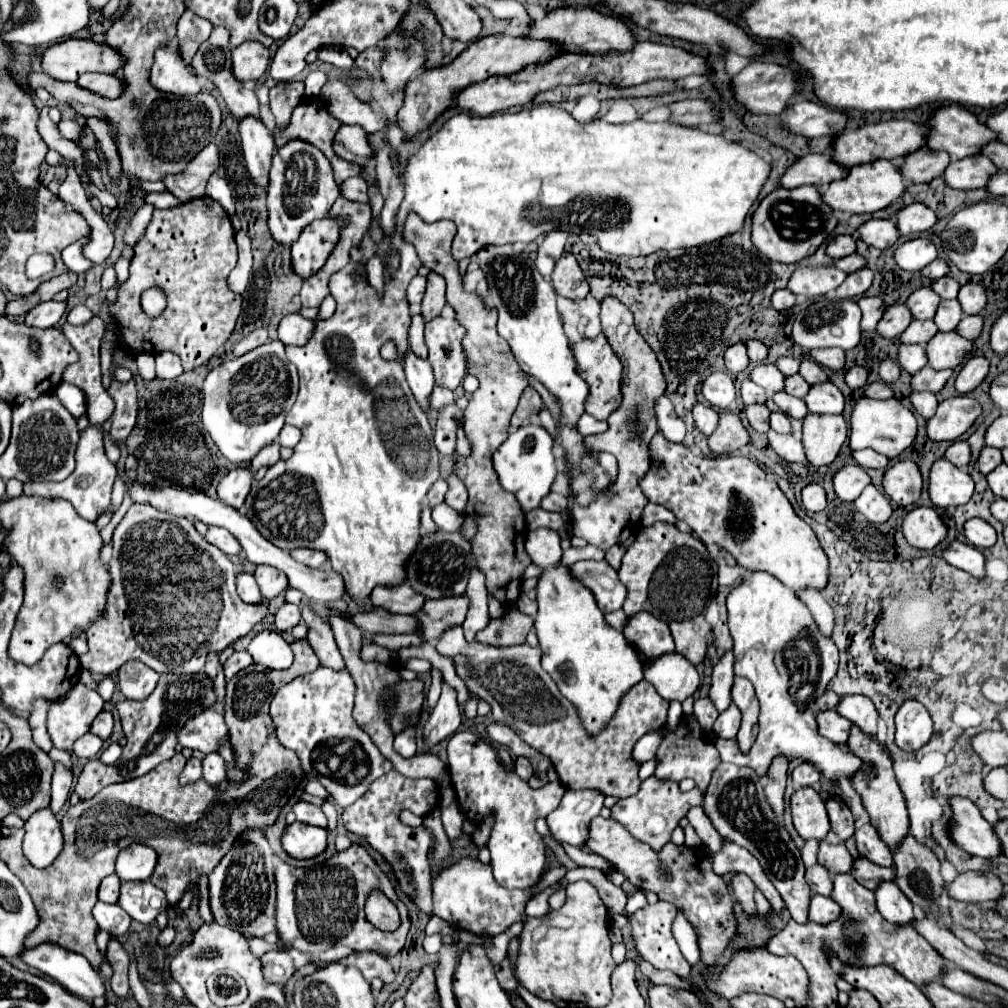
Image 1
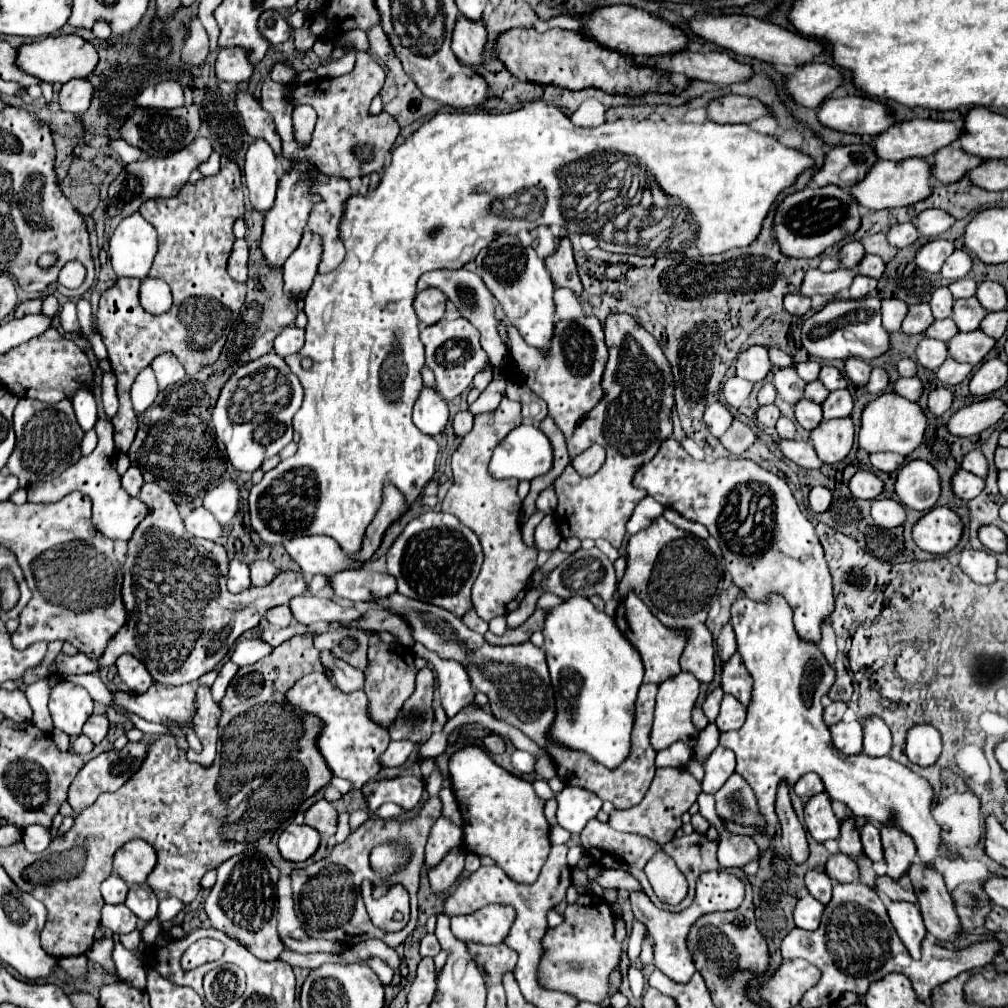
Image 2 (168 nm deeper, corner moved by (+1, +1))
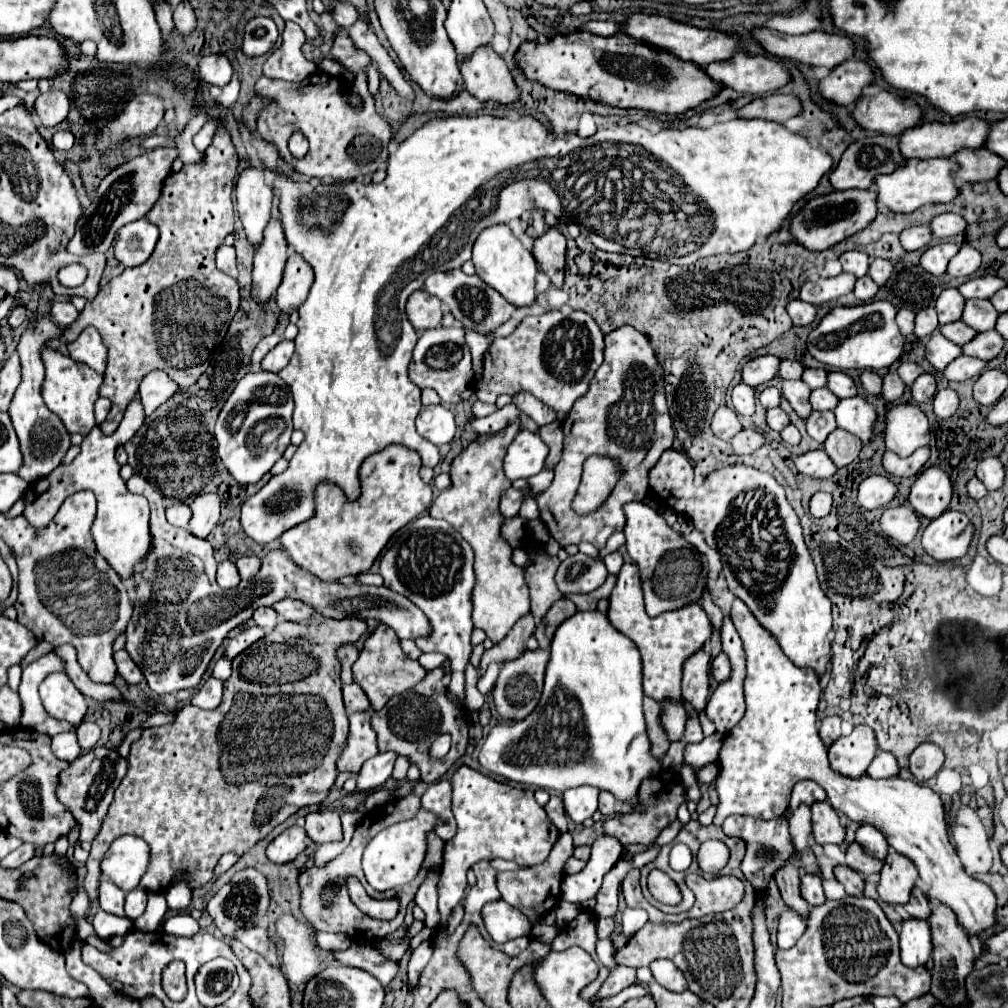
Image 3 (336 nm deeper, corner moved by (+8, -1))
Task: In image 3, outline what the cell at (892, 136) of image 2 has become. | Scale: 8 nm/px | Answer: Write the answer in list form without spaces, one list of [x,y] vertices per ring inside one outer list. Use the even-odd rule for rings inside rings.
[[[976,116],[958,120],[958,122],[950,122],[950,124],[924,122],[912,130],[900,134],[900,146],[904,150],[904,156],[908,156],[908,158],[928,160],[928,158],[940,158],[940,156],[954,156],[956,150],[962,150],[962,148],[982,148],[986,144],[988,130],[990,130],[990,122],[976,118]]]

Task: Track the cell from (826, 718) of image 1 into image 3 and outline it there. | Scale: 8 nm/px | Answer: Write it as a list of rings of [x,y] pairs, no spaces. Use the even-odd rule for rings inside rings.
[[[856,726],[850,736],[838,738],[828,750],[830,768],[848,778],[862,778],[876,754],[876,734],[870,726]]]

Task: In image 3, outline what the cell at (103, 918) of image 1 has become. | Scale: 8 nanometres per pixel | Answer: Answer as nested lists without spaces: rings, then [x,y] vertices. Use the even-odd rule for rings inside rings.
[[[98,910],[92,916],[92,926],[94,926],[96,936],[106,940],[110,936],[124,936],[124,934],[128,934],[128,930],[132,930],[132,920],[108,914],[104,910]]]

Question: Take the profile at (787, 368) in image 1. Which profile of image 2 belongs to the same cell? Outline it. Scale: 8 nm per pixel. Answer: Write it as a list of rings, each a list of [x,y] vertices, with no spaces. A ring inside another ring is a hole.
[[[807,360],[807,362],[797,362],[797,364],[795,364],[795,372],[797,372],[805,382],[817,380],[819,368],[821,368],[821,364],[819,364],[817,360]]]

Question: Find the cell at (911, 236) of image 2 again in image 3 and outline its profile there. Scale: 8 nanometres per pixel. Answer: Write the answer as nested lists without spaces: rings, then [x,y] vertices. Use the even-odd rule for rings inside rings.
[[[912,226],[900,234],[900,242],[906,250],[920,250],[932,242],[930,226]]]

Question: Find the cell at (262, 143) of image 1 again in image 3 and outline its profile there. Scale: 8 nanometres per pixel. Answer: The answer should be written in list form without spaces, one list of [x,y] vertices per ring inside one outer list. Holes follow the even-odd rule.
[[[248,166],[236,182],[238,214],[244,226],[246,238],[252,246],[260,246],[262,232],[270,222],[272,188],[264,180],[264,168]]]

